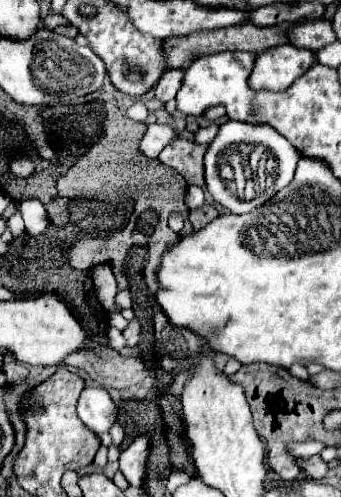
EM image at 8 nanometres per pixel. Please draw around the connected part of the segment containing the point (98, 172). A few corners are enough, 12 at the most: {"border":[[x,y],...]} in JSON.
{"border":[[114,114],[110,136],[58,178],[58,194],[134,206],[146,284],[188,222],[182,174],[138,150],[146,124]]}

